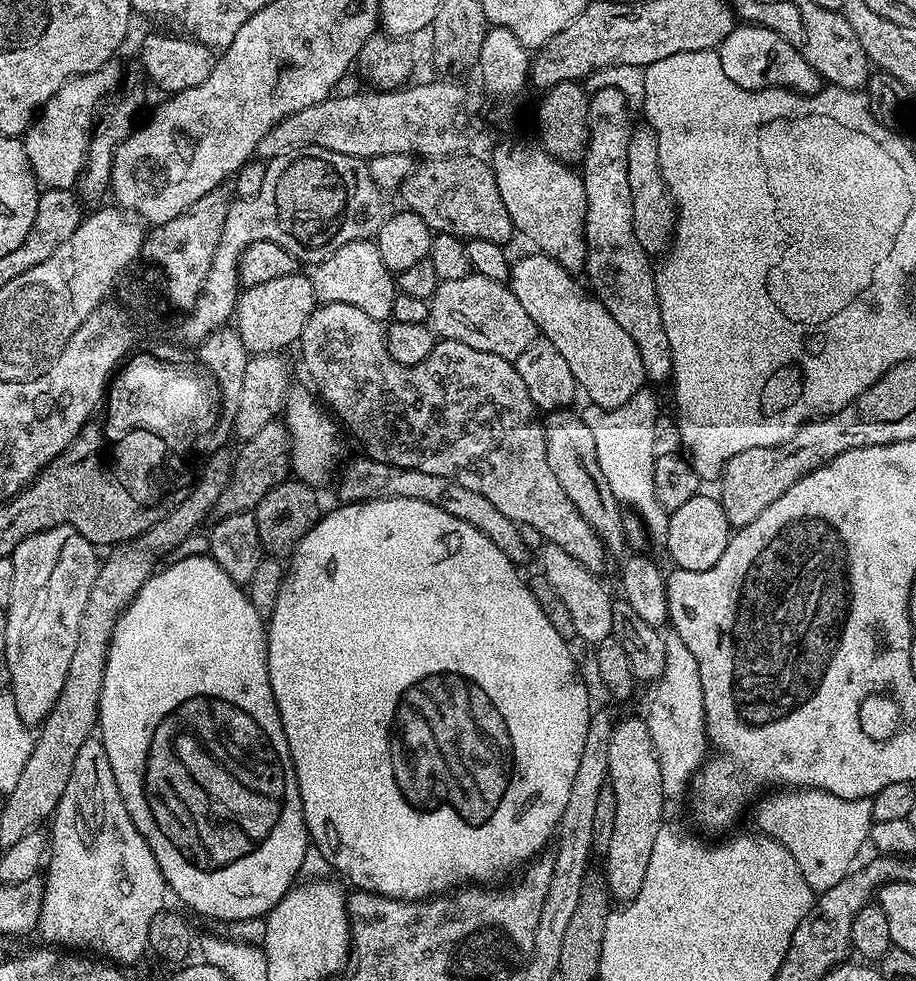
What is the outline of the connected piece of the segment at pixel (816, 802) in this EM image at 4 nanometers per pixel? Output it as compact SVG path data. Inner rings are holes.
M793 788L773 792L776 793L766 797L756 808L756 824L760 827L757 829L763 835L786 846L786 850L790 850L794 862L798 862L798 866L802 870L802 878L806 878L813 893L819 894L830 890L830 886L838 886L838 882L842 882L842 878L846 878L848 873L853 871L854 865L857 863L856 855L863 850L864 844L866 848L869 843L874 823L871 799L847 800L824 792L820 788Z

